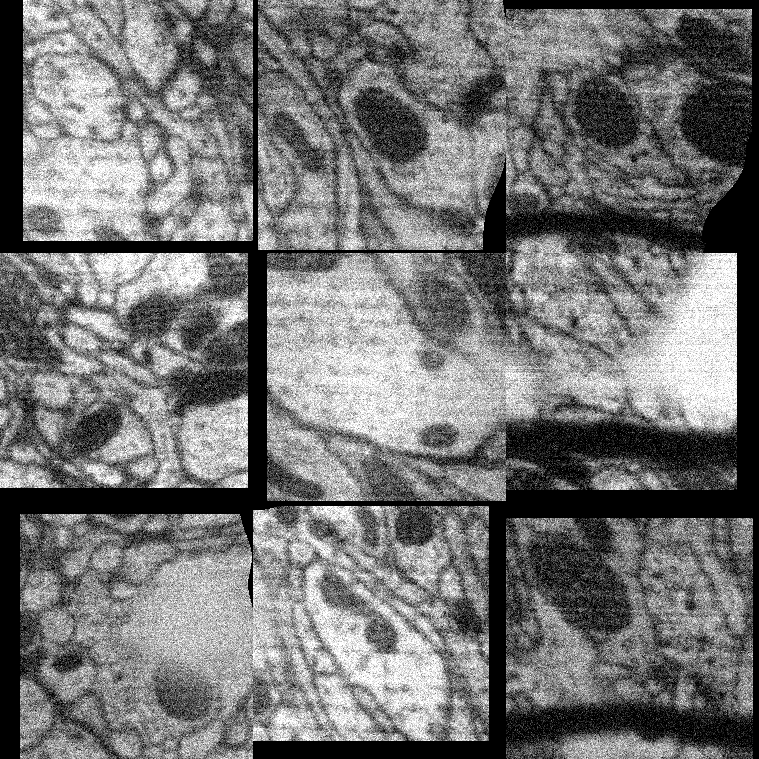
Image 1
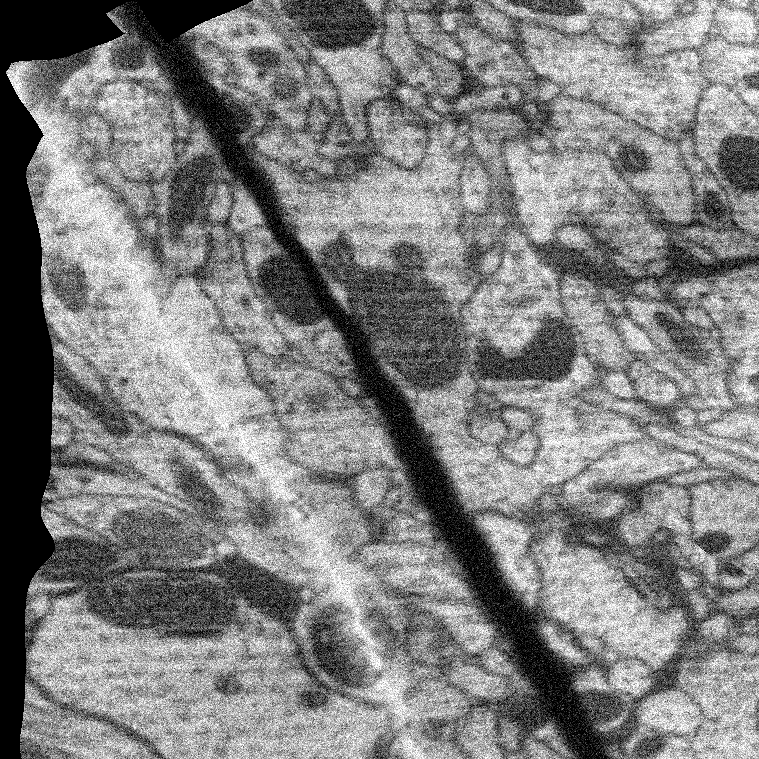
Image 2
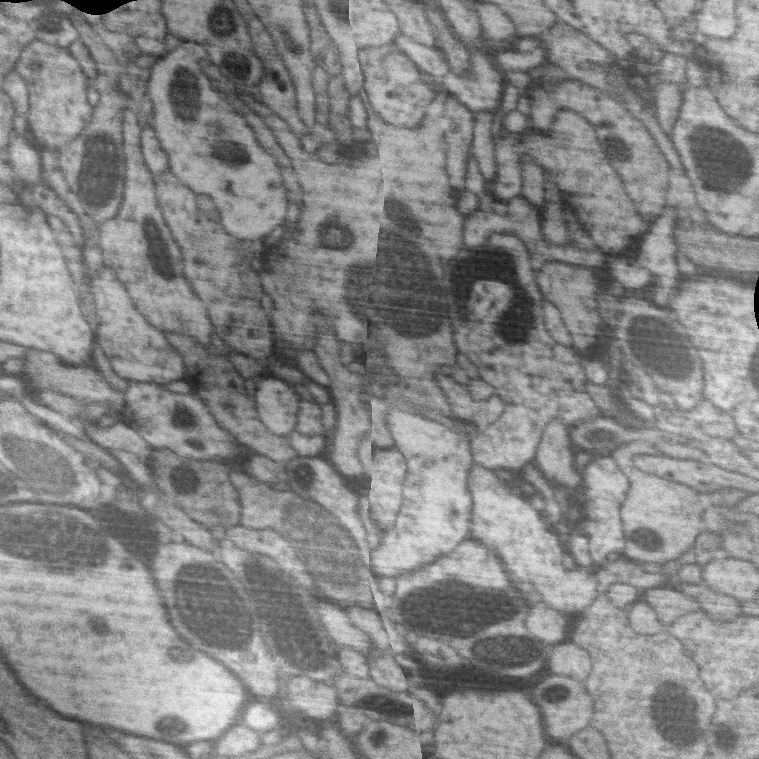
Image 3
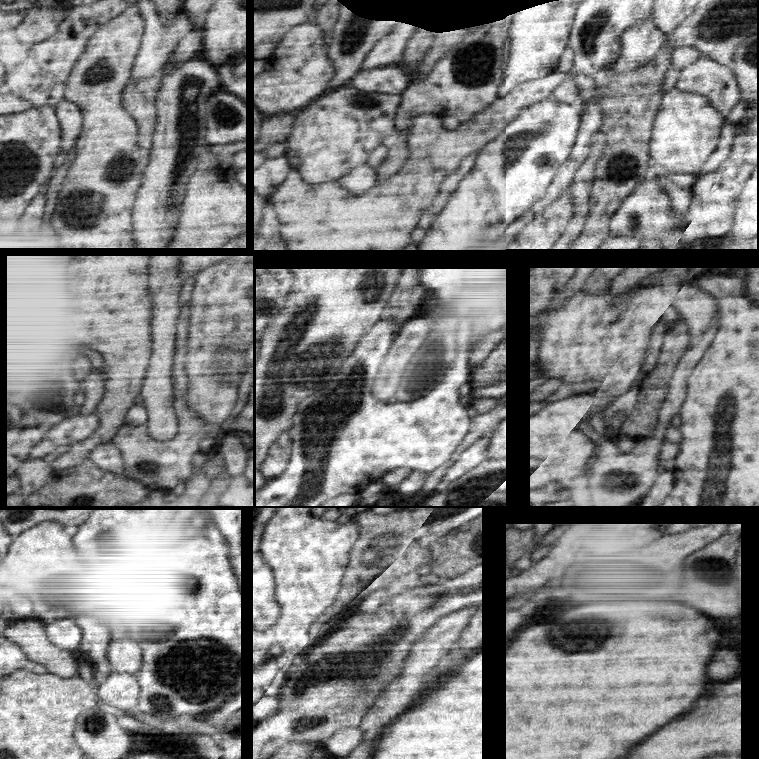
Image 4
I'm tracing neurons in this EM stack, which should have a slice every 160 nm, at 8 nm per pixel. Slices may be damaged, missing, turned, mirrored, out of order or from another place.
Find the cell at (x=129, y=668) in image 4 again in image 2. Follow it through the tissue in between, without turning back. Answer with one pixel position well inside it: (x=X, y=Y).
(x=633, y=676)

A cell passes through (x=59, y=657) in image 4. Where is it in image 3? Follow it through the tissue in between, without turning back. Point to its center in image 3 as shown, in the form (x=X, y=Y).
(x=667, y=601)

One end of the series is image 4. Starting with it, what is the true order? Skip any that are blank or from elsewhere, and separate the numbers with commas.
4, 1, 3, 2

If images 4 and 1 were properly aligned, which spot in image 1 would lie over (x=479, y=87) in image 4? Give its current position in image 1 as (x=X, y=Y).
(x=408, y=545)

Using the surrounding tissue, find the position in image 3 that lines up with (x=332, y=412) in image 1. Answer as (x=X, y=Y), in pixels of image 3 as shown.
(x=88, y=696)

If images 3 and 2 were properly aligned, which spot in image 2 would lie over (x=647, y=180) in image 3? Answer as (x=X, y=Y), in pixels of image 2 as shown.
(x=672, y=188)

